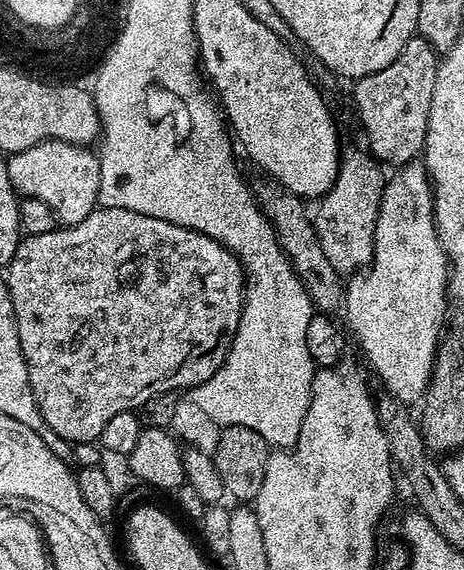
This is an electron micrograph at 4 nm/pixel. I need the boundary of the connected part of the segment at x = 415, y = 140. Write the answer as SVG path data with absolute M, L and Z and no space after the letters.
M415 35L403 47L399 59L383 71L372 73L360 78L353 89L353 101L357 104L357 113L361 116L361 125L369 136L367 149L378 162L386 166L400 167L416 162L422 156L425 147L425 136L427 135L427 119L431 111L431 91L435 91L435 75L437 74L437 63L439 54L420 35Z

